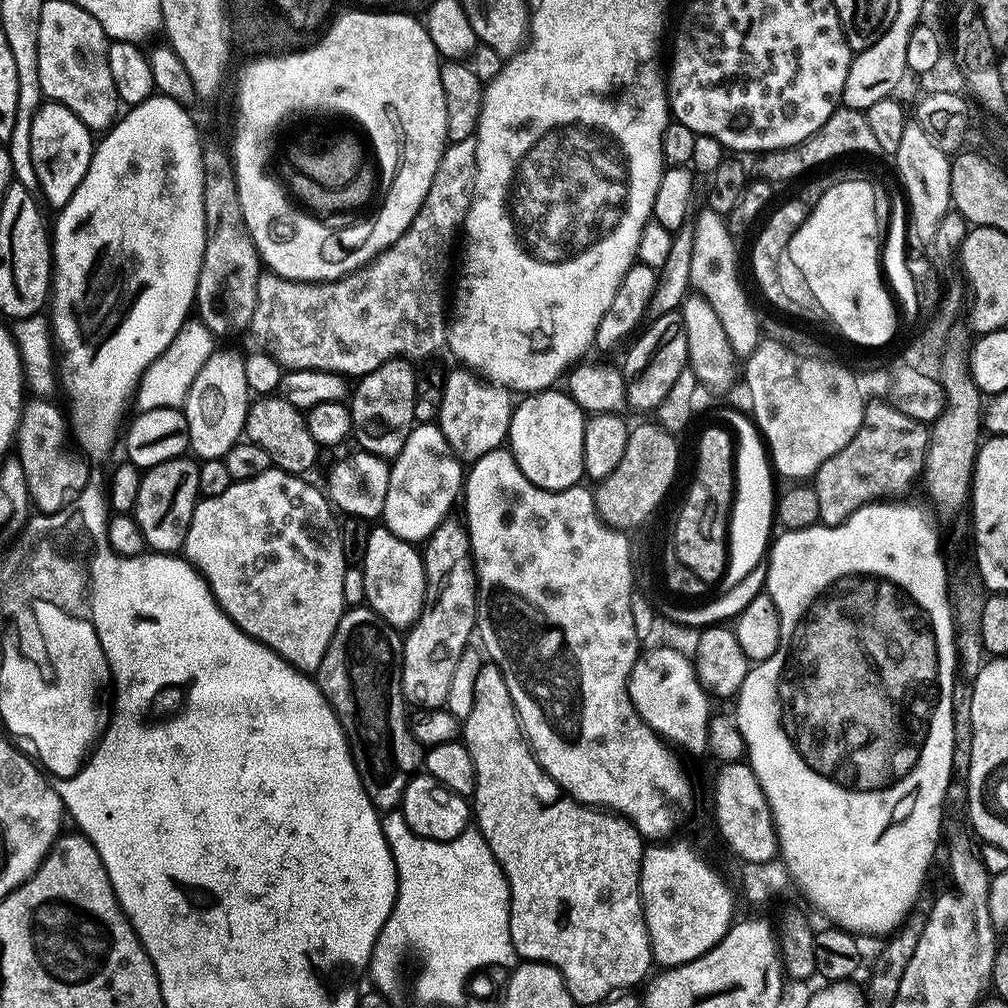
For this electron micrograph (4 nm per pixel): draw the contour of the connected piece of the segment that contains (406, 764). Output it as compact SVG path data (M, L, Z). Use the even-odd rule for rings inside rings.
M352 606L338 622L326 658L322 658L314 673L316 683L344 728L362 786L377 810L395 809L406 786L422 768L422 746L412 736L410 712L400 685L403 666L401 633L372 608Z

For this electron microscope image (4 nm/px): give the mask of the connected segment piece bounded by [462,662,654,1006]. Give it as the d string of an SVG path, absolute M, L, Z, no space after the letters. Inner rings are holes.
M481 663L478 678L474 678L474 706L468 717L462 721L462 743L470 750L470 758L474 758L476 788L470 797L470 804L474 809L474 824L486 838L498 866L504 872L510 890L510 938L516 947L517 957L525 961L536 960L539 964L549 964L557 968L577 1005L596 1004L600 1006L613 994L621 990L632 990L632 987L644 975L647 977L654 968L652 947L644 921L644 903L640 900L640 867L646 847L640 831L619 814L597 810L595 807L581 804L579 800L574 800L567 794L562 794L558 782L554 782L554 778L550 778L550 774L546 774L546 770L542 770L542 766L536 761L536 756L532 753L532 748L525 737L524 729L520 726L516 707L510 698L510 690L506 690L506 678L502 678L502 670L497 664Z

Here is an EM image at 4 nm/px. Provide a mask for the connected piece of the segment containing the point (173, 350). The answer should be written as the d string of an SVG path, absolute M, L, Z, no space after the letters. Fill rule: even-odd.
M192 318L185 322L178 334L174 334L174 342L170 342L170 346L166 346L166 350L162 350L162 354L158 354L158 358L154 358L154 362L142 374L134 393L134 404L137 404L137 409L140 412L159 408L183 409L191 383L214 351L212 343L212 332L200 323L199 319Z

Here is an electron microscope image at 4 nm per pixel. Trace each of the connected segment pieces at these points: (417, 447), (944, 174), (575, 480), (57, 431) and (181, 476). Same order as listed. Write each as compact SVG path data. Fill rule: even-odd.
M417 423L388 470L383 527L409 542L427 540L443 520L449 519L452 503L461 499L466 472L460 467L462 461L446 442L439 423Z
M909 122L906 131L902 133L902 142L898 146L894 157L896 172L904 183L902 192L907 201L907 247L932 248L939 223L950 211L952 195L950 194L950 166L949 153L941 150L936 143L922 130L922 126Z
M545 390L525 395L524 400L512 409L512 421L506 441L516 464L540 488L557 492L563 488L575 488L585 479L584 455L582 454L582 438L586 414L568 397L567 391Z
M32 398L24 405L16 431L14 452L22 470L26 470L28 498L40 512L55 514L88 487L90 473L85 457L70 443L70 424L48 398ZM68 440L69 444L68 445ZM80 456L81 457L80 457Z
M183 455L170 462L160 462L141 475L134 515L144 535L144 543L153 553L176 554L183 549L186 530L190 530L190 518L194 518L196 501L201 499L199 469L195 459Z

